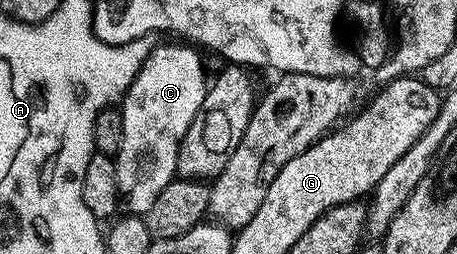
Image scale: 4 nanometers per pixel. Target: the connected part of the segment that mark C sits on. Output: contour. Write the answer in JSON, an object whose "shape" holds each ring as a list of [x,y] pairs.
{"shape":[[[187,44],[179,45],[183,46],[156,45],[121,99],[125,137],[113,159],[118,201],[131,216],[149,212],[157,196],[161,196],[161,191],[176,177],[175,165],[182,138],[197,116],[209,87],[209,76],[207,78],[199,59],[200,51]]]}

